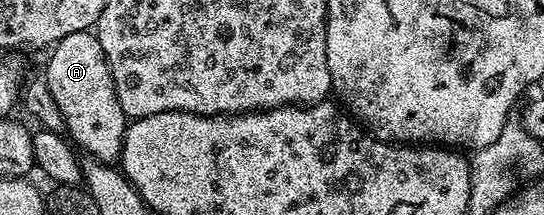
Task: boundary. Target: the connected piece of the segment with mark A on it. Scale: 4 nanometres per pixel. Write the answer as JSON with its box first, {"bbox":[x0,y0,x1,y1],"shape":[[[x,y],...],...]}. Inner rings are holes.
{"bbox":[44,31,128,165],"shape":[[[76,31],[72,35],[64,35],[64,39],[60,39],[52,46],[48,56],[50,58],[46,61],[44,80],[52,99],[56,99],[56,107],[60,107],[62,123],[69,140],[83,154],[86,152],[87,158],[101,161],[103,165],[114,165],[122,156],[128,118],[124,107],[120,107],[120,99],[116,99],[116,87],[112,83],[112,71],[108,67],[104,47],[100,47],[97,32]]]}

